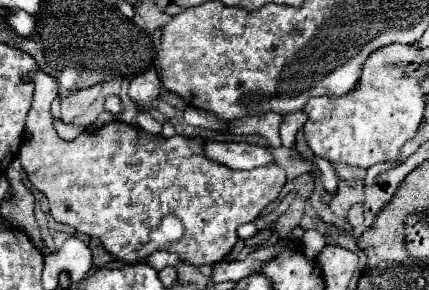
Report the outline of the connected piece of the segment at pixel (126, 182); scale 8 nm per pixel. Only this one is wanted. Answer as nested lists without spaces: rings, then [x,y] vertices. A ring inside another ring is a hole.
[[[42,70],[28,72],[22,78],[36,86],[32,108],[26,118],[26,130],[32,134],[32,138],[22,144],[18,154],[28,180],[48,198],[50,214],[56,222],[68,224],[86,236],[100,238],[106,250],[118,260],[134,264],[148,258],[156,250],[168,250],[176,252],[184,262],[196,266],[222,262],[238,240],[238,226],[254,222],[256,216],[278,198],[282,186],[286,184],[286,172],[282,166],[230,170],[222,164],[210,162],[204,156],[202,138],[164,138],[162,134],[154,136],[120,120],[112,120],[92,134],[80,134],[76,140],[66,142],[56,134],[50,114],[50,104],[54,98],[58,98],[58,82]],[[166,214],[174,214],[184,222],[186,234],[180,242],[172,244],[158,238],[156,230]]]

